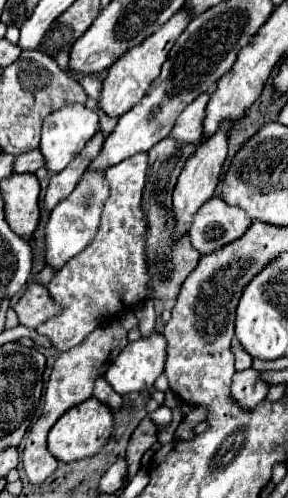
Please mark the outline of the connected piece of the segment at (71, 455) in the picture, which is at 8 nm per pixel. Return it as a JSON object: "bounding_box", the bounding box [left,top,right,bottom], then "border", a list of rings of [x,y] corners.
{"bounding_box":[48,398,114,462],"border":[[[88,398],[82,402],[82,406],[74,406],[74,410],[68,410],[58,420],[58,426],[50,430],[48,434],[48,450],[58,458],[60,462],[76,462],[90,456],[96,456],[112,436],[114,428],[114,412],[104,402],[98,402],[96,398]]]}

